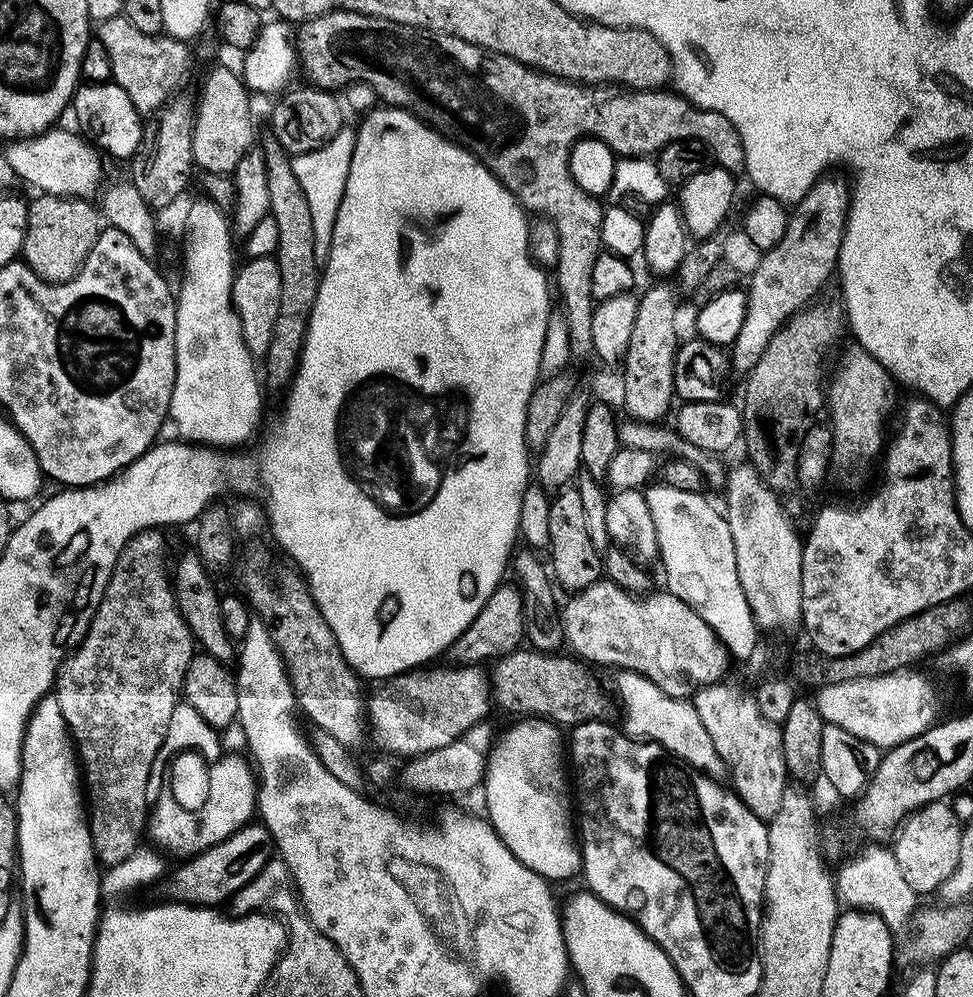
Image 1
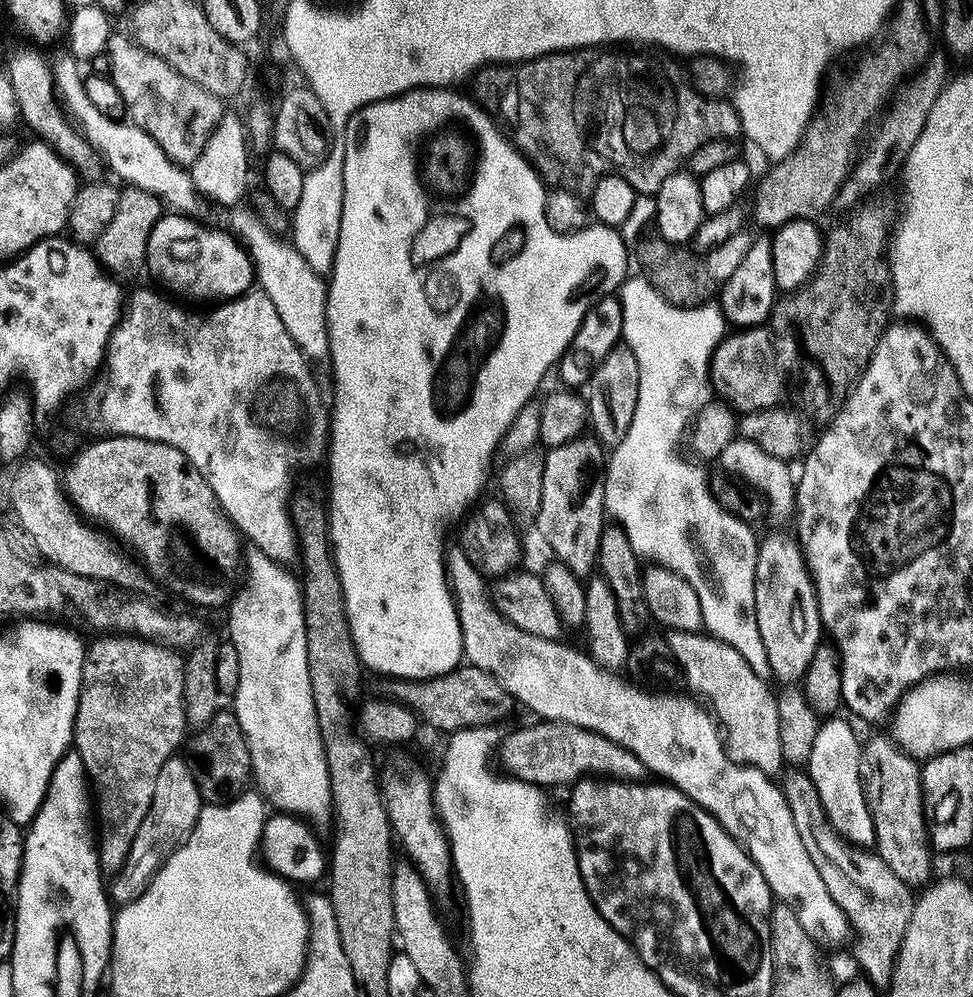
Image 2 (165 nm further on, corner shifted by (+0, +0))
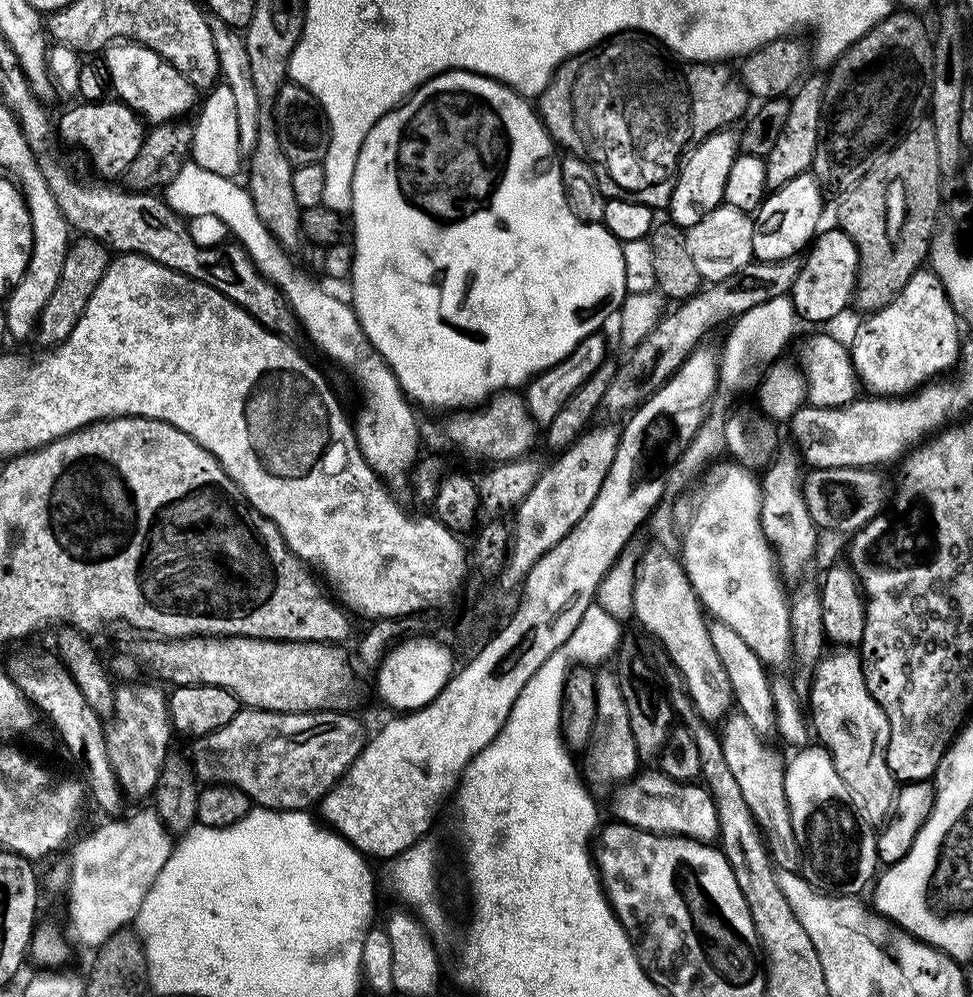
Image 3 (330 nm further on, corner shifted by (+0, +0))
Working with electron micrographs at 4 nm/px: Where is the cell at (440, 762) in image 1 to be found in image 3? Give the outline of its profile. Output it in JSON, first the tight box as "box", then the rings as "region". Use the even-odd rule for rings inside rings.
{"box":[612,782,720,842],"region":[[[620,782],[612,792],[612,812],[617,821],[641,828],[647,832],[659,832],[669,836],[688,836],[691,840],[712,842],[720,831],[720,820],[716,817],[716,802],[707,787],[699,783],[685,783],[677,792],[644,792],[636,782]]]}

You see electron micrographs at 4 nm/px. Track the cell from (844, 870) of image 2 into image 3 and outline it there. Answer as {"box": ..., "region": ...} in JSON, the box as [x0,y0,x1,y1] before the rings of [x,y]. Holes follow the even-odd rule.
{"box":[720,714,802,871],"region":[[[732,714],[723,723],[724,732],[720,736],[720,745],[726,754],[726,766],[730,766],[730,774],[738,782],[738,790],[742,790],[742,798],[746,798],[746,806],[752,811],[752,818],[762,829],[763,839],[771,855],[772,863],[782,871],[797,871],[802,860],[802,849],[796,840],[791,825],[790,810],[786,802],[784,789],[785,761],[772,748],[764,745],[762,737],[756,733],[749,717],[744,714]]]}

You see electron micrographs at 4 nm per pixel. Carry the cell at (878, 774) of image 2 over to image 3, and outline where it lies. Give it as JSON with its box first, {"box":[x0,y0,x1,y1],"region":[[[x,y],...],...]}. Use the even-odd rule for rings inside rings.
{"box":[807,650,898,826],"region":[[[836,650],[836,653],[834,653],[833,656],[825,655],[813,671],[812,679],[810,681],[810,691],[807,695],[808,694],[808,700],[812,703],[812,716],[810,712],[811,731],[814,733],[815,739],[819,741],[823,747],[827,748],[828,753],[832,755],[834,770],[841,772],[846,780],[846,790],[850,790],[850,802],[854,806],[854,810],[859,814],[861,820],[863,820],[865,824],[871,824],[873,826],[883,825],[888,817],[892,815],[892,808],[896,805],[896,794],[898,791],[898,781],[896,777],[893,776],[890,766],[886,762],[886,750],[888,749],[888,743],[890,742],[890,722],[886,722],[886,714],[882,714],[882,706],[878,706],[878,702],[874,702],[874,698],[866,686],[866,678],[864,677],[864,671],[860,665],[859,655],[852,650]]]}

